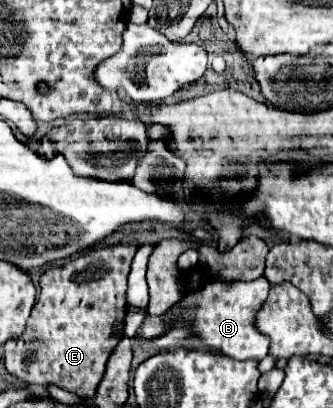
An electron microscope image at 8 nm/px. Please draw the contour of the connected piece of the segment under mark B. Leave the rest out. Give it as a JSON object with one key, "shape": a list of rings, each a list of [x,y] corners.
{"shape":[[[260,277],[254,281],[212,281],[198,291],[188,291],[178,305],[178,315],[174,319],[174,329],[192,329],[192,337],[204,343],[208,349],[220,351],[232,359],[264,359],[268,355],[270,341],[260,335],[254,327],[254,315],[262,301],[268,297],[270,283]]]}

